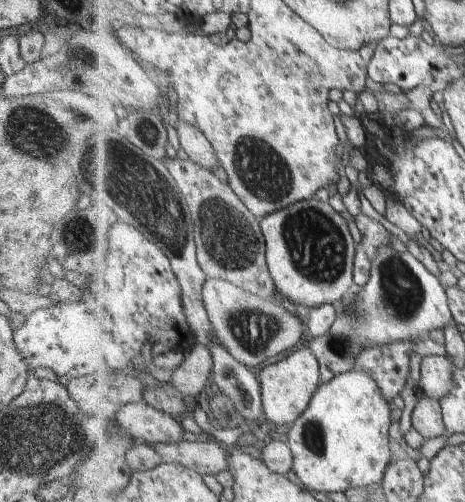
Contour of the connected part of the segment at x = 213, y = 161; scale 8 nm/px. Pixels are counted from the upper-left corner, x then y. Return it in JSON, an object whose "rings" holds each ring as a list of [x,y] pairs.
{"rings":[[[180,118],[175,123],[175,127],[180,140],[180,146],[190,160],[200,167],[205,167],[205,169],[209,170],[213,169],[213,167],[220,167],[210,140],[207,139],[205,133],[199,127],[191,123],[185,123]]]}

